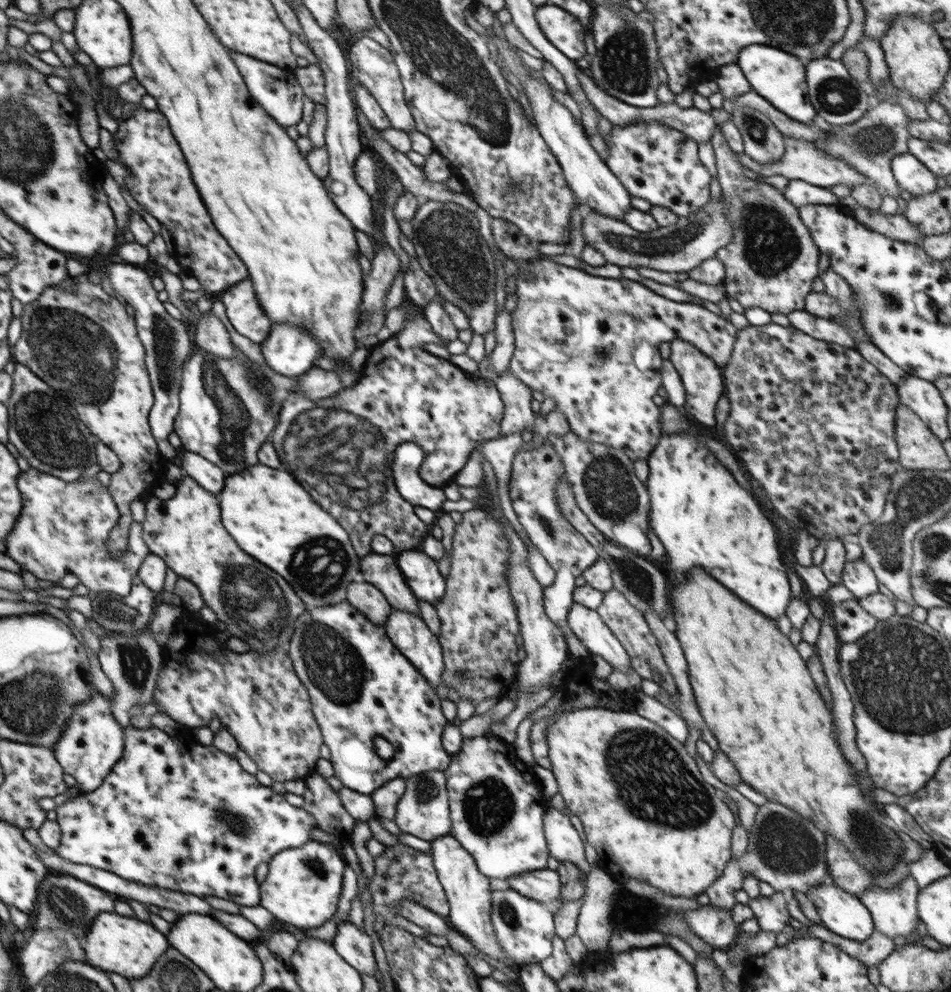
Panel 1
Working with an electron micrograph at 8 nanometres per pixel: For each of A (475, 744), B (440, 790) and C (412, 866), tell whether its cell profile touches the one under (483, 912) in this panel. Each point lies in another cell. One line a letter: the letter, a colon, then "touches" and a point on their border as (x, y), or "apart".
A: touches (470, 855)
B: touches (440, 838)
C: touches (441, 884)

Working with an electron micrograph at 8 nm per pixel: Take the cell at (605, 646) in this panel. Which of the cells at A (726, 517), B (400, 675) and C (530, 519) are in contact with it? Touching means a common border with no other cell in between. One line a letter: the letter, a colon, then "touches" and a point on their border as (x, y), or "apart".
A: apart
B: apart
C: touches (569, 626)

